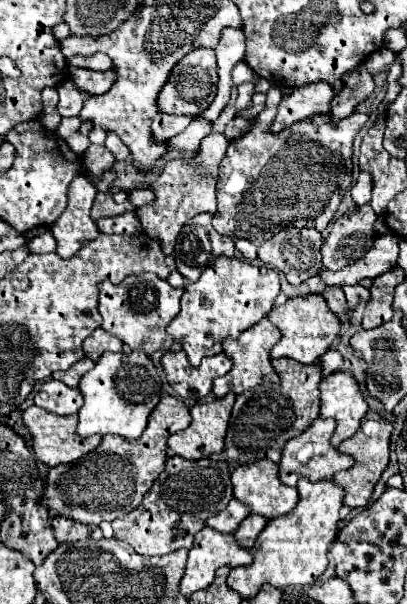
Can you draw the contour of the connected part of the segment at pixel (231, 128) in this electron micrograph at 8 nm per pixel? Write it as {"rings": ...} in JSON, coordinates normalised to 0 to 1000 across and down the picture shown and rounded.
{"rings":[[[565,200],[555,207],[550,220],[516,220],[516,228],[496,230],[489,250],[472,263],[462,263],[462,267],[432,263],[432,267],[408,270],[393,293],[373,303],[369,313],[378,316],[383,329],[373,336],[344,343],[339,359],[344,359],[354,386],[364,392],[393,399],[398,416],[408,422],[418,422],[428,416],[432,392],[457,366],[467,366],[486,353],[516,353],[516,356],[531,353],[531,300],[536,300],[541,267],[563,240],[560,230],[585,227],[585,220],[595,220],[595,214],[604,214],[604,207],[614,207],[614,200]]]}

